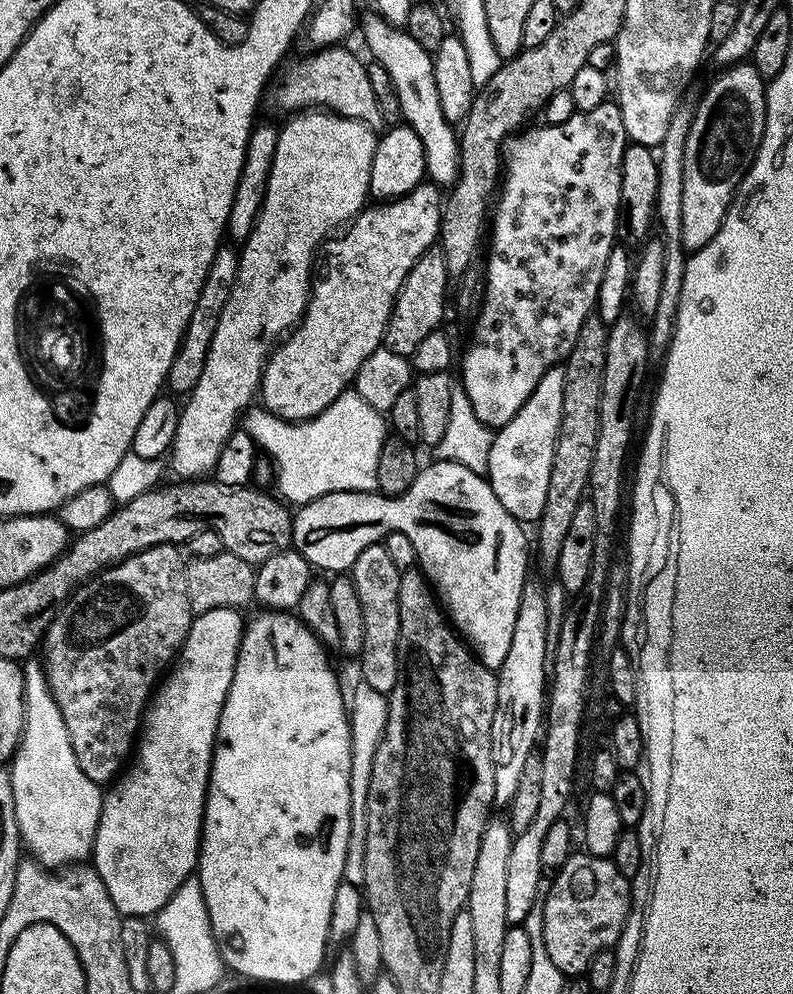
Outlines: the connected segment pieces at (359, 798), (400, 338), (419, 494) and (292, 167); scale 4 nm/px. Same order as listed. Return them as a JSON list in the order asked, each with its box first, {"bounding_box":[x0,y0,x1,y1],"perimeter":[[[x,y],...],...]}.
[{"bounding_box":[343,683,388,885],"perimeter":[[[357,683],[357,688],[350,692],[350,734],[352,735],[352,765],[350,766],[350,794],[352,795],[352,825],[348,839],[348,853],[344,863],[343,883],[363,885],[366,878],[366,834],[368,833],[368,811],[366,810],[366,794],[372,777],[374,754],[378,750],[378,742],[386,730],[388,721],[387,695],[364,683]]]},{"bounding_box":[383,246,450,358],"perimeter":[[[433,246],[422,254],[422,258],[418,258],[418,262],[414,262],[410,274],[406,274],[402,282],[400,293],[396,296],[384,331],[383,347],[394,350],[394,354],[411,358],[417,346],[441,327],[440,319],[444,316],[444,299],[447,296],[449,299],[450,296],[448,283],[450,283],[450,277],[446,270],[444,256],[440,253],[439,247]]]},{"bounding_box":[291,459,530,670],"perimeter":[[[437,459],[435,463],[430,465],[429,468],[427,466],[421,467],[419,474],[416,475],[414,482],[410,486],[410,490],[406,490],[401,496],[385,496],[379,490],[371,492],[334,492],[314,498],[308,504],[299,505],[295,509],[292,518],[291,547],[300,552],[302,558],[306,558],[313,569],[320,571],[321,568],[324,572],[332,572],[331,574],[344,574],[352,569],[358,554],[362,554],[362,550],[366,550],[366,546],[381,543],[389,532],[401,532],[409,538],[411,545],[414,546],[416,559],[424,575],[438,589],[439,599],[442,601],[455,631],[467,641],[477,660],[483,662],[487,668],[498,670],[502,666],[502,662],[506,662],[506,654],[510,651],[510,638],[514,638],[514,618],[518,618],[518,602],[522,598],[522,590],[526,583],[524,575],[528,572],[530,540],[529,537],[528,540],[524,537],[525,529],[520,521],[515,520],[508,513],[506,506],[502,506],[502,502],[498,502],[498,494],[494,494],[492,485],[488,483],[484,476],[474,474],[474,470],[466,470],[466,466],[462,466],[458,462]]]},{"bounding_box":[170,110,377,481],"perimeter":[[[301,110],[288,118],[284,126],[282,124],[260,212],[255,215],[252,232],[242,244],[234,290],[230,290],[222,318],[218,318],[218,330],[214,330],[202,378],[198,378],[198,386],[194,386],[187,397],[188,405],[185,403],[180,410],[178,430],[170,449],[170,472],[176,475],[173,477],[181,481],[204,478],[215,469],[218,450],[222,450],[226,438],[237,431],[241,416],[257,399],[260,375],[264,372],[268,357],[281,337],[295,329],[304,318],[318,249],[330,234],[336,232],[339,224],[347,225],[359,216],[366,204],[364,199],[369,199],[370,166],[374,162],[377,139],[377,133],[361,120],[347,120],[327,110]]]}]

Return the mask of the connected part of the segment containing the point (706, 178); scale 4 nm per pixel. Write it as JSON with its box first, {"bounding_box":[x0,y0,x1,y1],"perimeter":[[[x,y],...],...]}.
{"bounding_box":[680,63,766,250],"perimeter":[[[752,63],[736,64],[718,75],[703,91],[686,138],[680,241],[688,250],[706,246],[718,234],[748,167],[754,162],[766,126],[766,81]]]}

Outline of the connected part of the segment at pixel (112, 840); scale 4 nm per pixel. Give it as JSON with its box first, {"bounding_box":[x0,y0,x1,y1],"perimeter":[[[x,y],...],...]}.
{"bounding_box":[90,608,246,917],"perimeter":[[[215,608],[199,613],[193,619],[170,671],[153,691],[145,707],[138,747],[126,771],[104,796],[90,860],[114,906],[124,916],[155,917],[176,893],[178,886],[197,871],[200,832],[204,828],[204,803],[208,797],[208,775],[212,769],[212,748],[216,745],[222,706],[236,673],[240,640],[246,627],[245,617],[240,617],[240,614],[235,608]]]}

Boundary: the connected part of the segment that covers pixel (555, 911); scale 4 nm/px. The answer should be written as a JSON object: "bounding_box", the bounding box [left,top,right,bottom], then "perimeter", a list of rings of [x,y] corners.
{"bounding_box":[542,854,632,978],"perimeter":[[[573,854],[551,877],[552,885],[544,899],[542,910],[542,935],[546,952],[565,978],[580,978],[587,973],[594,954],[615,949],[631,912],[632,885],[623,876],[611,858]]]}

